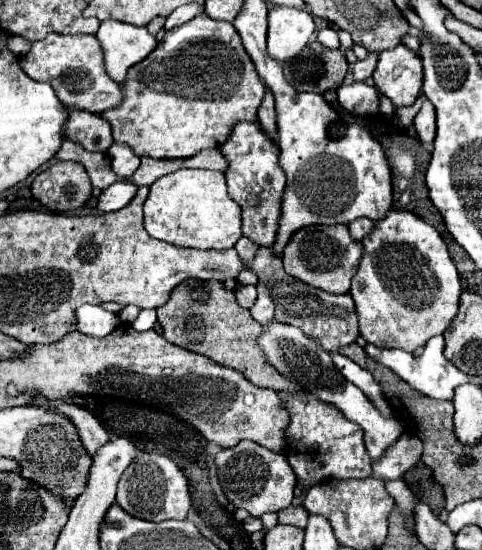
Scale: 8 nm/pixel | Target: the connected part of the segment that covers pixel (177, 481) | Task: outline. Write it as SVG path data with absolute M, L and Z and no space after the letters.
M142 453L136 461L132 461L132 465L128 465L118 483L116 503L132 517L156 523L166 519L186 519L192 505L188 481L180 467L170 457L156 453Z

